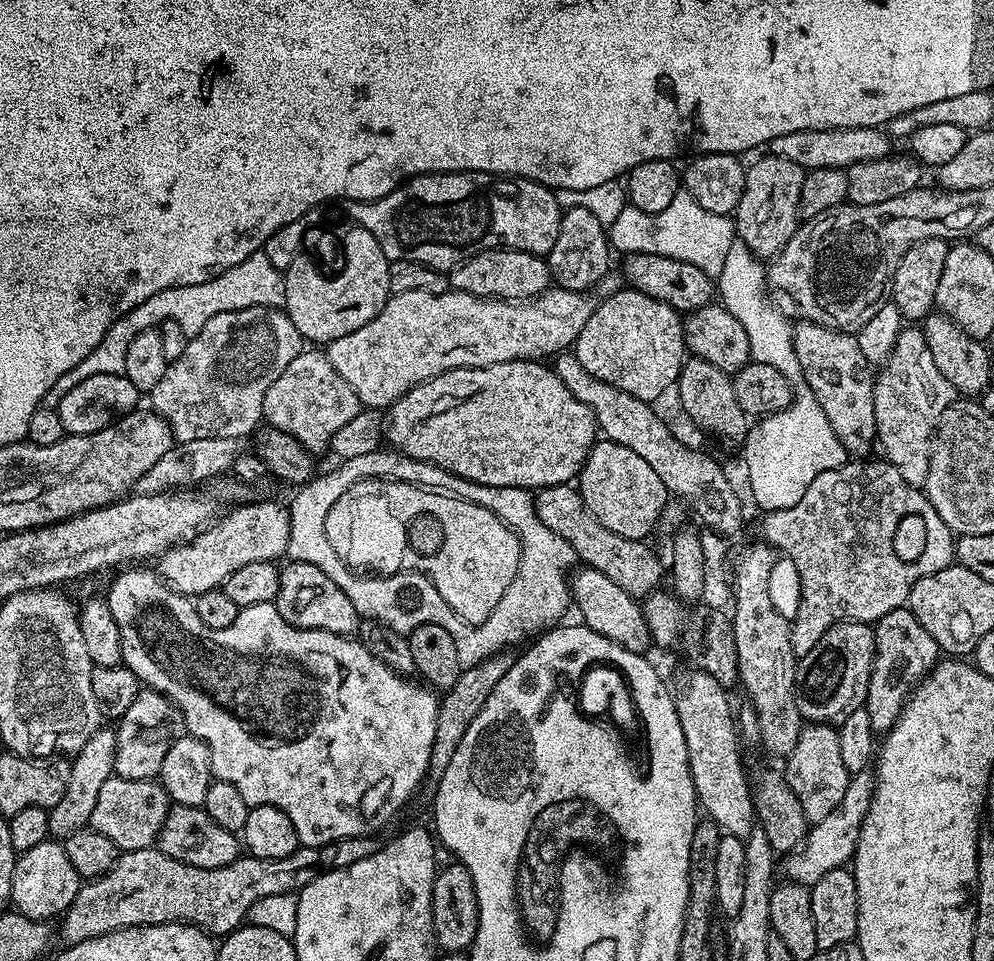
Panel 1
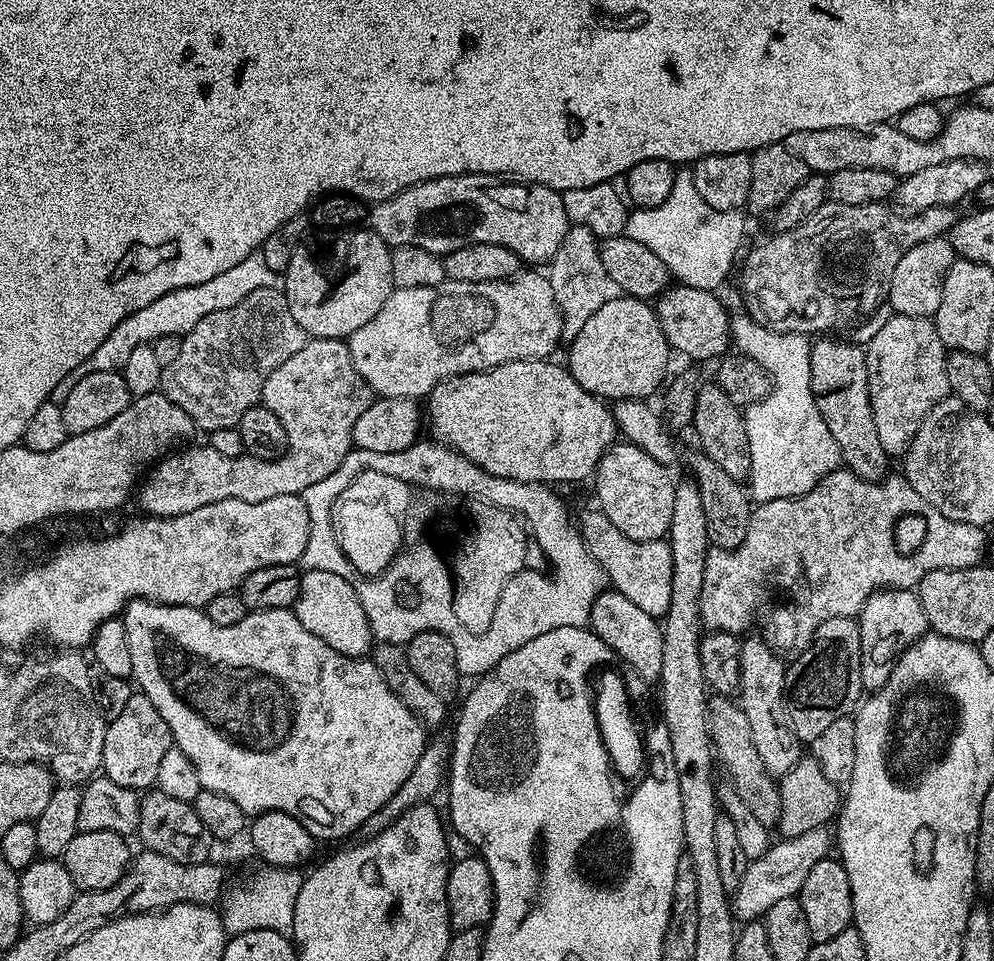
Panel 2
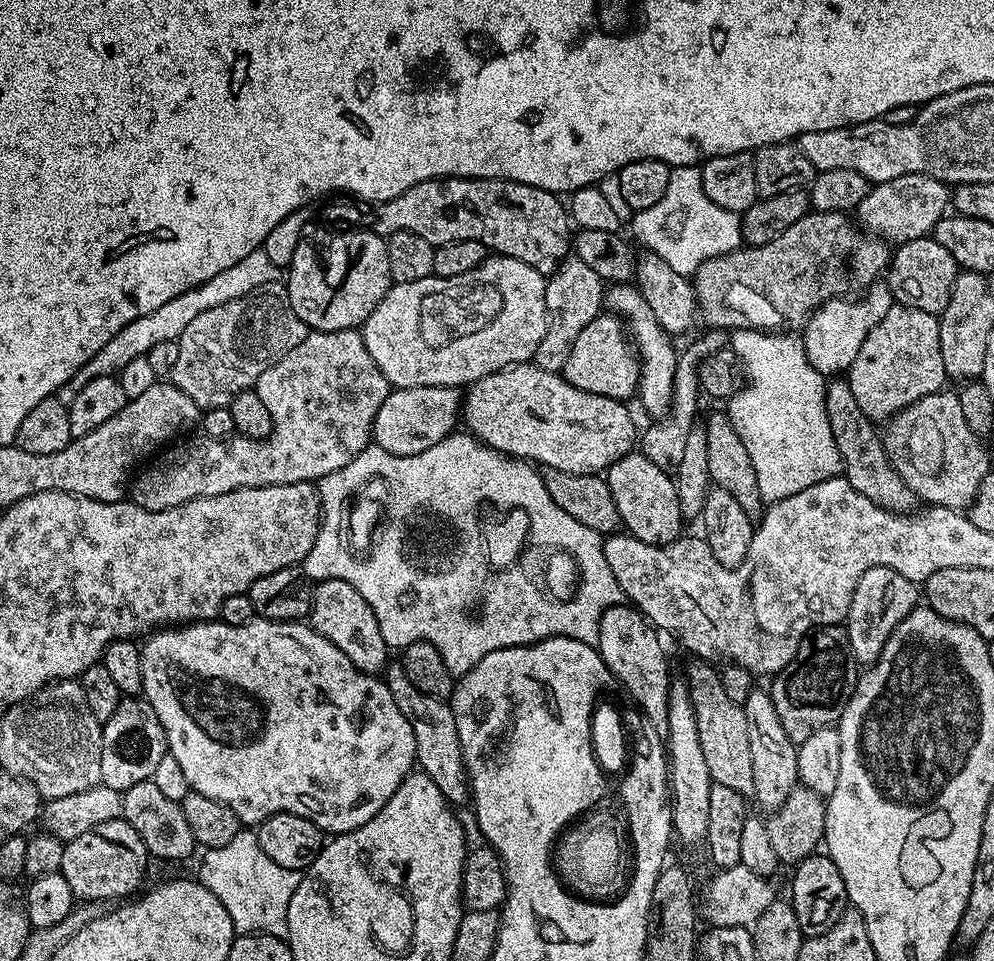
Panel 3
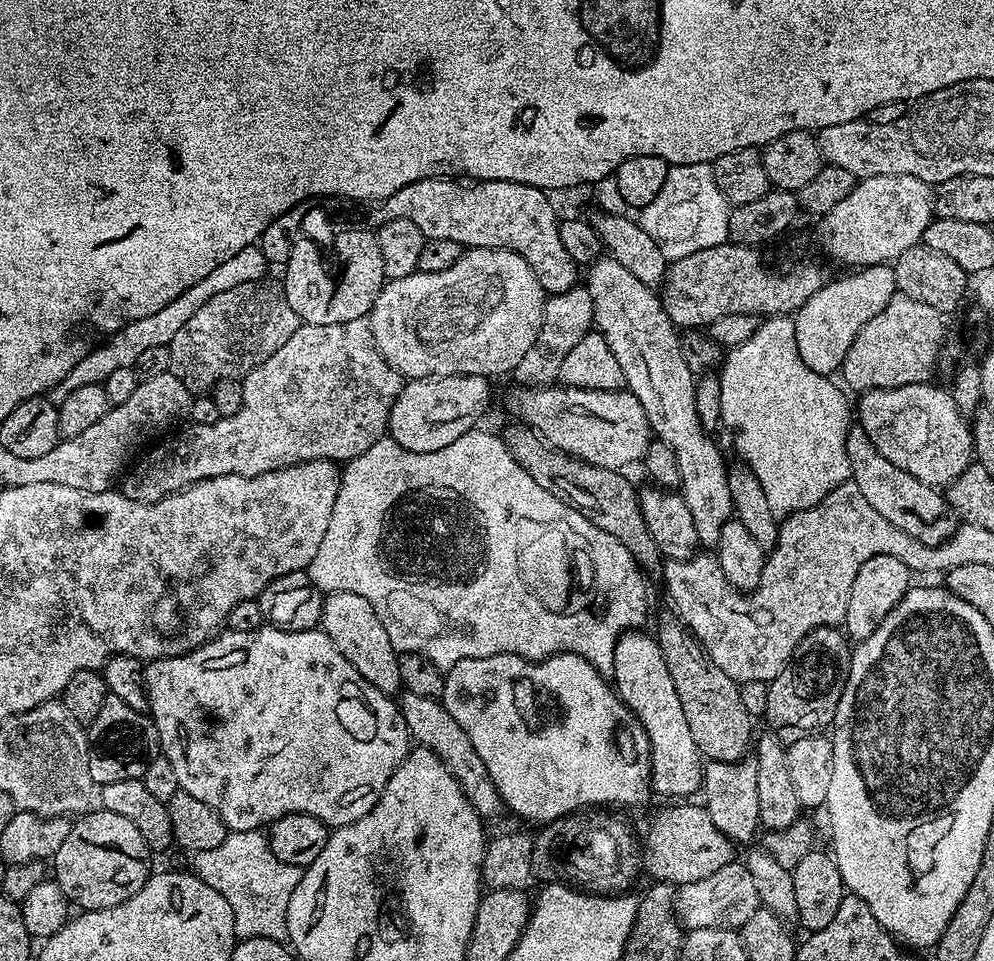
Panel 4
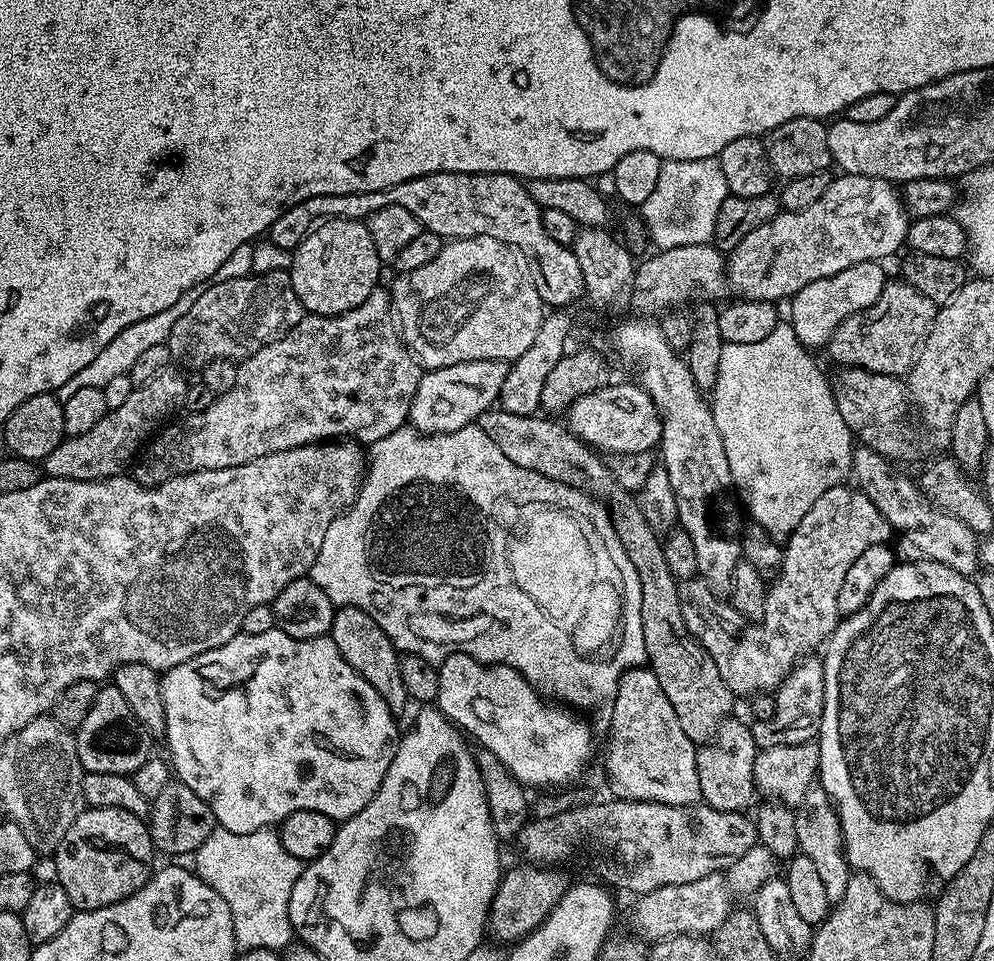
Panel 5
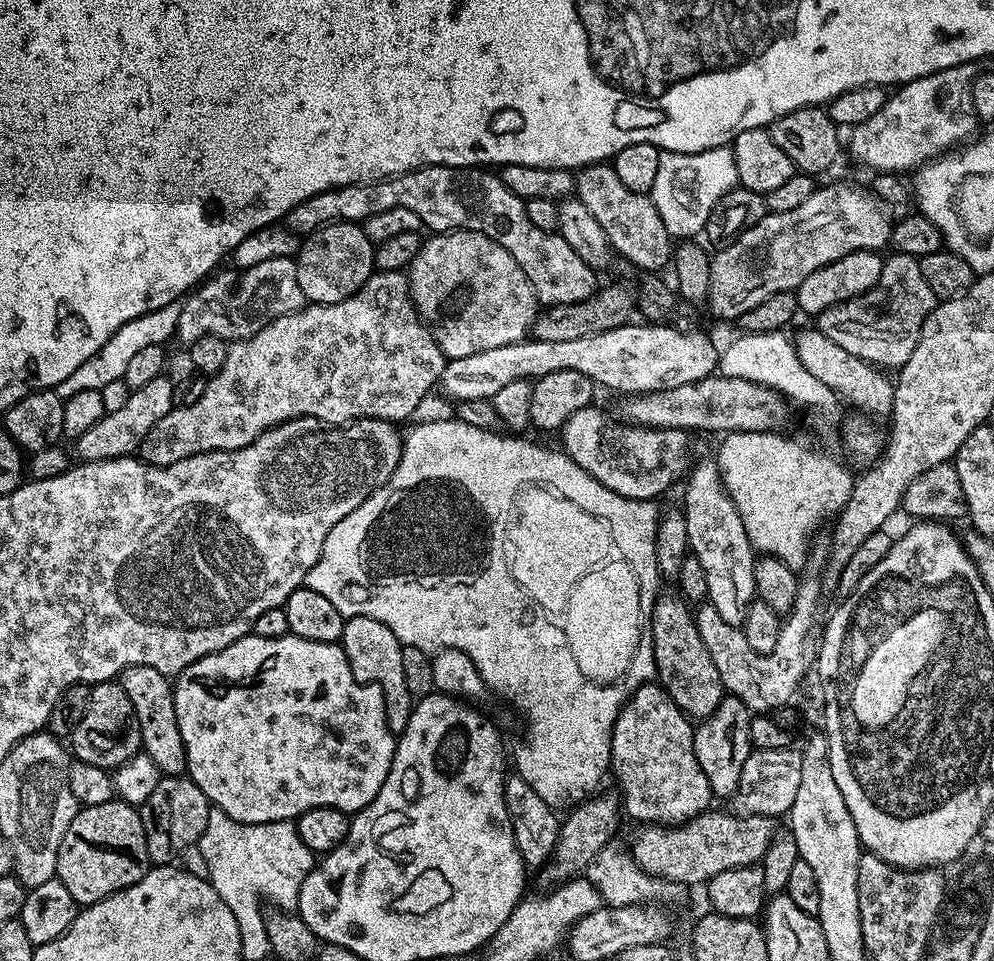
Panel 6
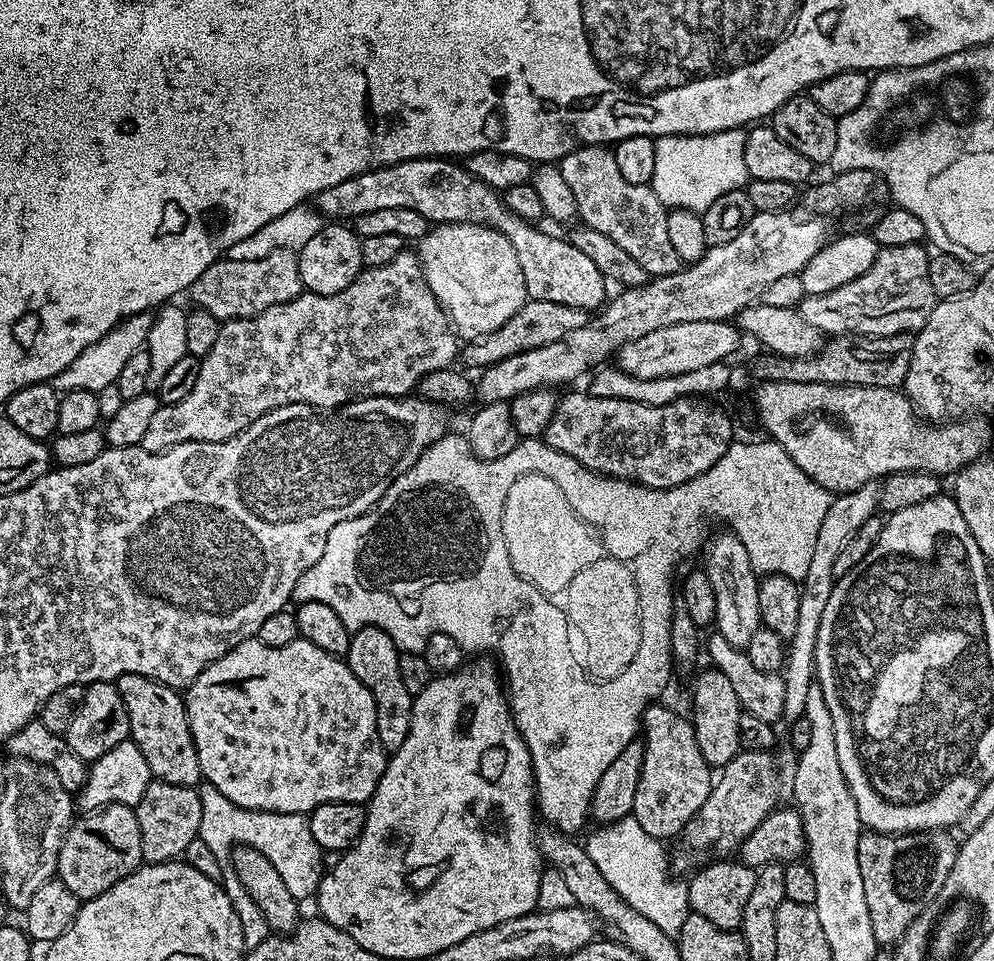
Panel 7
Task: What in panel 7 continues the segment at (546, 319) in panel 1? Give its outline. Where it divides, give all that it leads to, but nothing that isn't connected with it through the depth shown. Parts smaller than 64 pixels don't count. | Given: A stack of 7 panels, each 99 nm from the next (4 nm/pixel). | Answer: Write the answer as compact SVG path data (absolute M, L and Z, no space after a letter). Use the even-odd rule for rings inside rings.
M437 224L429 227L418 242L418 255L428 289L448 315L457 337L465 341L476 340L498 330L498 326L506 326L506 322L510 322L510 318L514 318L514 314L518 314L521 306L530 299L522 278L522 266L518 266L518 254L514 254L510 238L485 224Z

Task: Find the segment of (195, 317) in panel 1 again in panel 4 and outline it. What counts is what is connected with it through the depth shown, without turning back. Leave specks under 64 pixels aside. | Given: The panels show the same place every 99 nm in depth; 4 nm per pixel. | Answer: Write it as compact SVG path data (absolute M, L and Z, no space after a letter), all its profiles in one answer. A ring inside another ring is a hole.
M259 246L238 250L238 254L234 254L234 258L222 262L222 266L218 266L210 274L206 274L206 278L202 278L202 282L198 282L194 286L190 286L190 290L180 293L178 298L174 298L174 302L170 302L170 306L162 306L162 310L158 310L158 314L150 314L146 318L138 318L138 322L130 322L125 328L108 337L90 354L86 354L86 358L82 358L82 362L78 362L78 366L74 366L74 370L70 370L70 374L66 374L66 378L62 378L62 382L54 385L50 393L51 399L56 402L65 400L74 390L78 390L78 386L101 383L108 380L110 374L114 374L114 370L139 365L142 354L146 354L146 350L154 350L154 346L170 343L174 334L178 334L178 330L182 330L182 326L186 326L188 319L202 306L206 306L206 302L210 302L210 298L214 298L216 294L222 294L224 290L231 290L234 286L242 286L242 282L263 280L269 275L268 271L270 271L269 262Z

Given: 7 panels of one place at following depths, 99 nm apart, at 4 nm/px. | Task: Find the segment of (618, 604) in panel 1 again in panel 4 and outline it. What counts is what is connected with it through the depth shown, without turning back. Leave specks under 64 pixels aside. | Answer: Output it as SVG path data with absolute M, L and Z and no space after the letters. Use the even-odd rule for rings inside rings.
M629 630L621 635L616 647L611 649L614 691L620 701L635 716L639 727L648 739L650 784L664 798L692 798L701 791L704 782L702 757L694 738L690 738L690 726L686 726L686 714L682 714L682 702L674 690L666 660L655 639L644 630Z

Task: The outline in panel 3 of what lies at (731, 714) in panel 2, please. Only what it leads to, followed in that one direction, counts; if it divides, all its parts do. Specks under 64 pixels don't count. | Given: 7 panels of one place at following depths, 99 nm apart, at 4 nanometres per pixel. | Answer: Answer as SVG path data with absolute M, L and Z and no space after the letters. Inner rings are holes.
M699 658L691 662L693 664L688 668L686 679L690 698L694 702L694 714L698 718L698 734L702 742L702 754L706 754L706 766L710 766L715 783L730 786L745 798L751 797L754 766L750 759L750 730L744 709L726 694L721 673L711 663Z

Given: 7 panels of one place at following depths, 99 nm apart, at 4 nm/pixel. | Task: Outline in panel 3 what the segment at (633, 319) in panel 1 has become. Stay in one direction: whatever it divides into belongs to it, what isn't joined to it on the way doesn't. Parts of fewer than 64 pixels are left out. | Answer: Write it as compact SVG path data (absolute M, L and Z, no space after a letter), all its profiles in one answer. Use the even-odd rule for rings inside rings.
M601 314L585 326L582 334L578 334L578 339L574 341L570 358L566 358L562 375L575 388L590 394L602 394L606 398L625 402L637 395L640 387L640 358L634 354L629 333L619 316Z

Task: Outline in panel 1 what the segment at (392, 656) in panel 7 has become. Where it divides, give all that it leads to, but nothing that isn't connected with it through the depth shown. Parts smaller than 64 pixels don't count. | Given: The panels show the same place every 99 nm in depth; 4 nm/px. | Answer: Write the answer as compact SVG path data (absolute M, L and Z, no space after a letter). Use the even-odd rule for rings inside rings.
M295 562L285 565L280 568L280 585L274 603L278 614L282 614L286 622L299 628L326 630L339 636L359 633L362 617L358 610L354 610L354 602L346 598L346 594L340 589L338 582L334 582L334 578L326 578L326 574L318 570L318 566Z

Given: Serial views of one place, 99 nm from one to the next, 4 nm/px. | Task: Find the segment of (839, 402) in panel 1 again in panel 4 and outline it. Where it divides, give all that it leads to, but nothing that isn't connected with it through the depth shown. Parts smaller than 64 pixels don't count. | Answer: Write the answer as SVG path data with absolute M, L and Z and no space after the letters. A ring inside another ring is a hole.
M849 427L846 458L850 458L851 483L862 490L862 498L866 498L866 502L870 502L870 506L874 506L874 510L878 510L878 514L890 522L890 526L898 526L898 530L910 534L910 538L923 544L942 544L952 537L958 527L958 517L947 499L937 489L918 482L914 474L906 474L906 470L894 466L890 458L882 458L864 428Z

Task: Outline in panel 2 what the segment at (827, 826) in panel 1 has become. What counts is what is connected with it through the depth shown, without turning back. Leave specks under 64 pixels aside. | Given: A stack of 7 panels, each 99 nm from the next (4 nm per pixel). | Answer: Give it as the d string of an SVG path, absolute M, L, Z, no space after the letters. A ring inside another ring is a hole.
M827 827L808 830L791 838L777 839L766 854L749 863L746 874L742 874L742 882L738 882L736 891L731 893L730 903L735 919L740 922L759 921L781 898L799 897L802 882L818 862L829 859L834 848L834 836Z

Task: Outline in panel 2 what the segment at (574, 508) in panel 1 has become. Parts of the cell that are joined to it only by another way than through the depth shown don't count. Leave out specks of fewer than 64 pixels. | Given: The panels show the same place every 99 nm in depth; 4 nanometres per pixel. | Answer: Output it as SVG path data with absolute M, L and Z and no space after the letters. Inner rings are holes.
M599 510L584 512L578 518L578 527L586 550L602 566L607 583L615 591L626 594L634 606L646 610L646 614L662 618L670 606L670 578L672 577L672 559L667 539L638 542L626 538L610 518Z

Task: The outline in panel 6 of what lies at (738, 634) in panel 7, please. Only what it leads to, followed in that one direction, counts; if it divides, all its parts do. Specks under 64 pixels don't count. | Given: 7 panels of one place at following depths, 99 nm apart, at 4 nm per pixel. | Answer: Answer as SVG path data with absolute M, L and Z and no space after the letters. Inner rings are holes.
M712 459L700 460L693 468L691 465L683 488L682 513L686 520L688 548L691 555L702 562L702 570L706 570L707 603L722 614L723 620L740 626L746 618L747 608L756 599L754 566L758 556L750 538L746 538L746 526L742 526L742 518L724 488L719 463Z

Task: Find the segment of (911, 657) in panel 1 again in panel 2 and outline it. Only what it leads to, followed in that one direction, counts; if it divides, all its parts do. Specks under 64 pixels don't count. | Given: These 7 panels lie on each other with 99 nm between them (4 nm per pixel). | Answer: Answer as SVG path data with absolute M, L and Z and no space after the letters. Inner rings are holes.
M881 588L864 603L858 617L860 626L860 678L869 693L877 692L890 678L896 659L915 640L929 631L926 610L911 588Z

